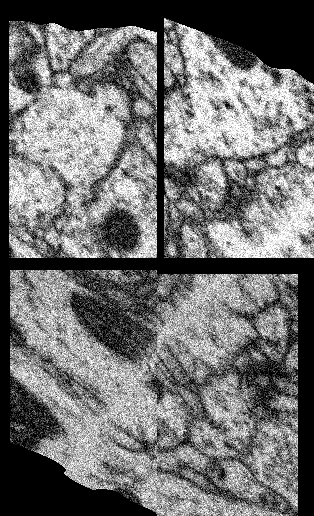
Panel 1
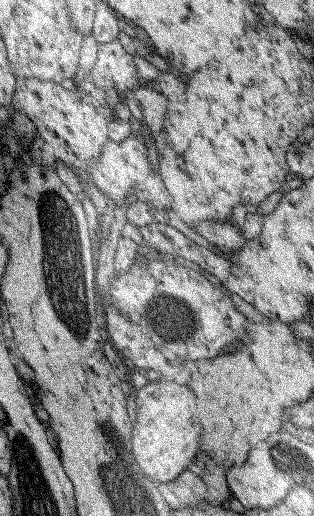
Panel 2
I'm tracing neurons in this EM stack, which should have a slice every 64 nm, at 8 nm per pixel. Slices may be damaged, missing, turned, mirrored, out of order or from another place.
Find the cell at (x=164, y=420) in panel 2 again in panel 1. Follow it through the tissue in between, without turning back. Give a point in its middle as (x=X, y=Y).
(x=20, y=193)

